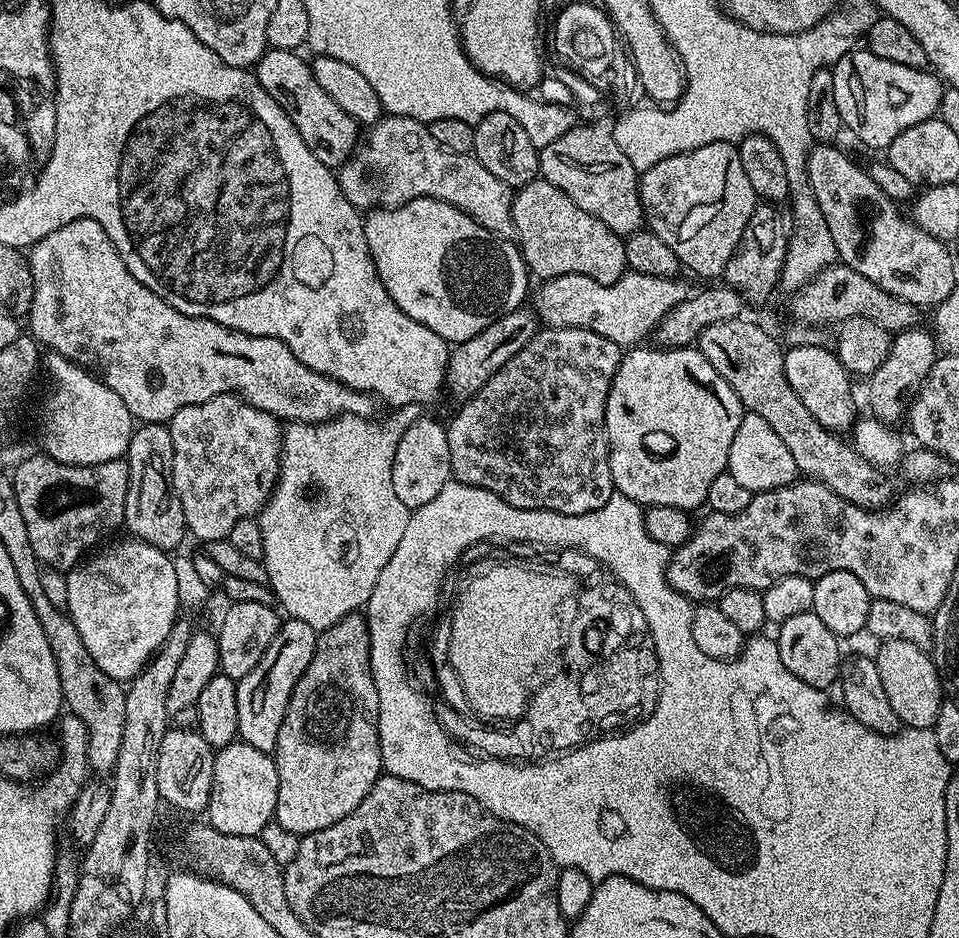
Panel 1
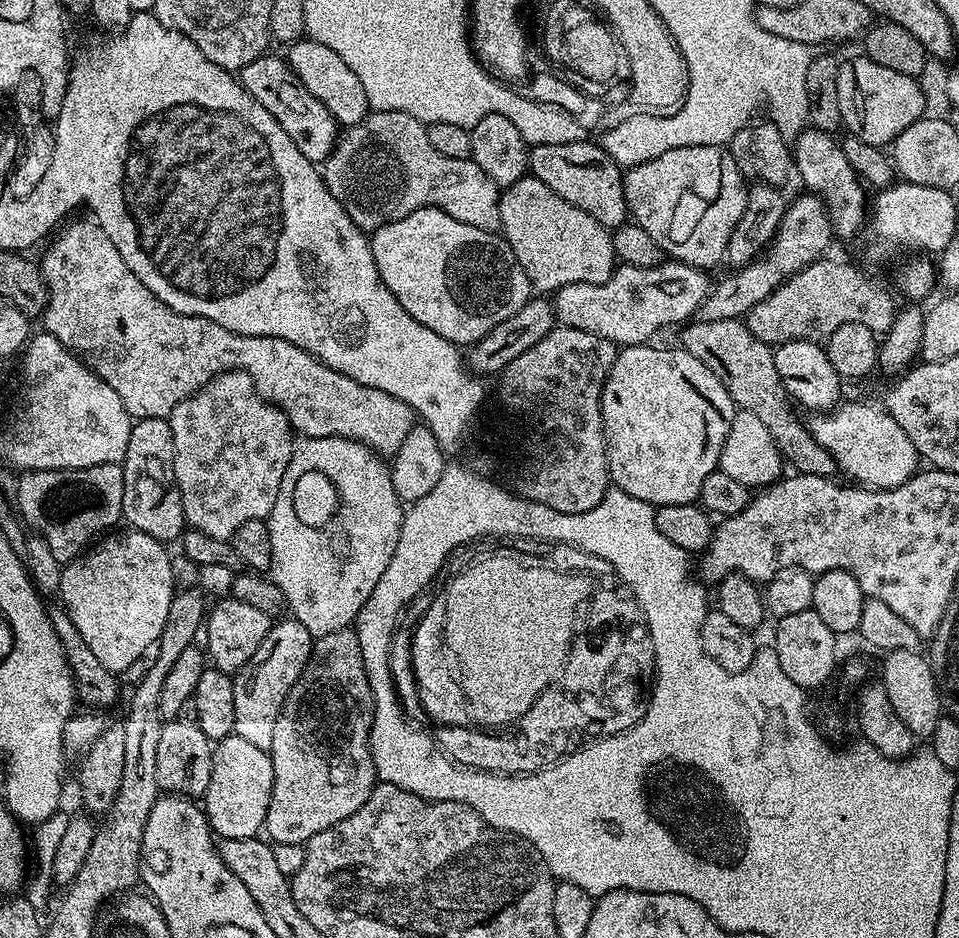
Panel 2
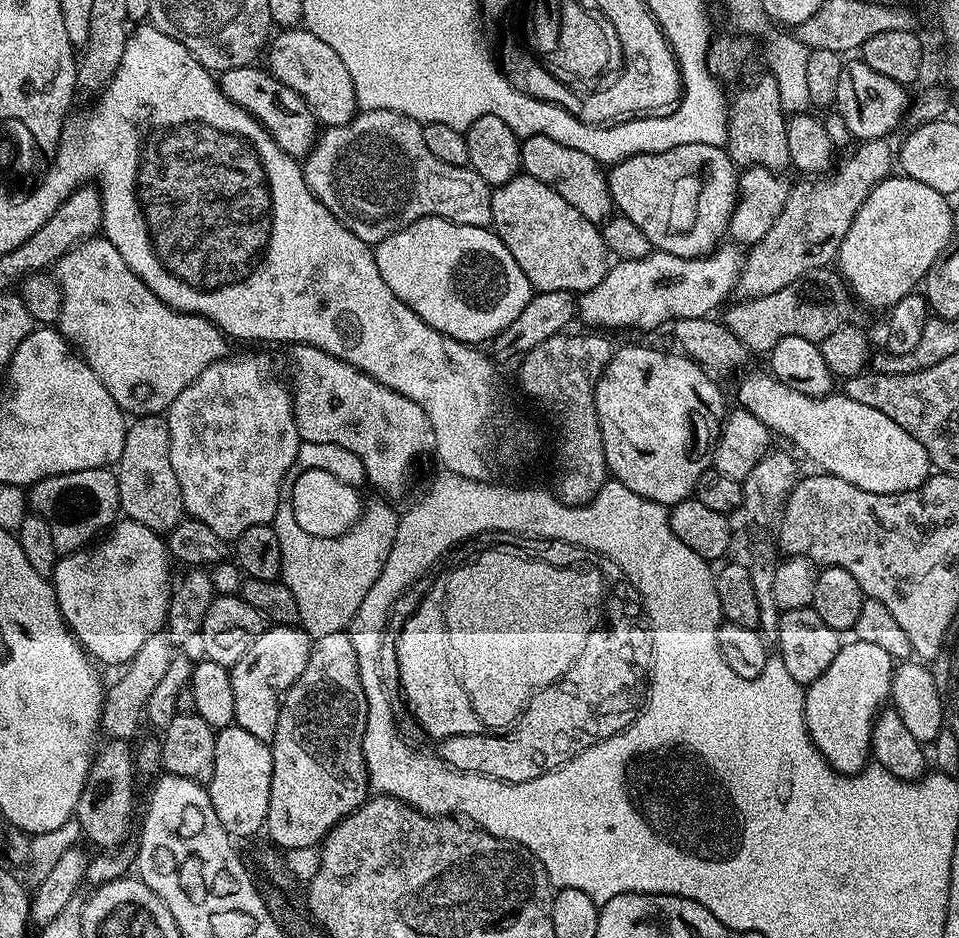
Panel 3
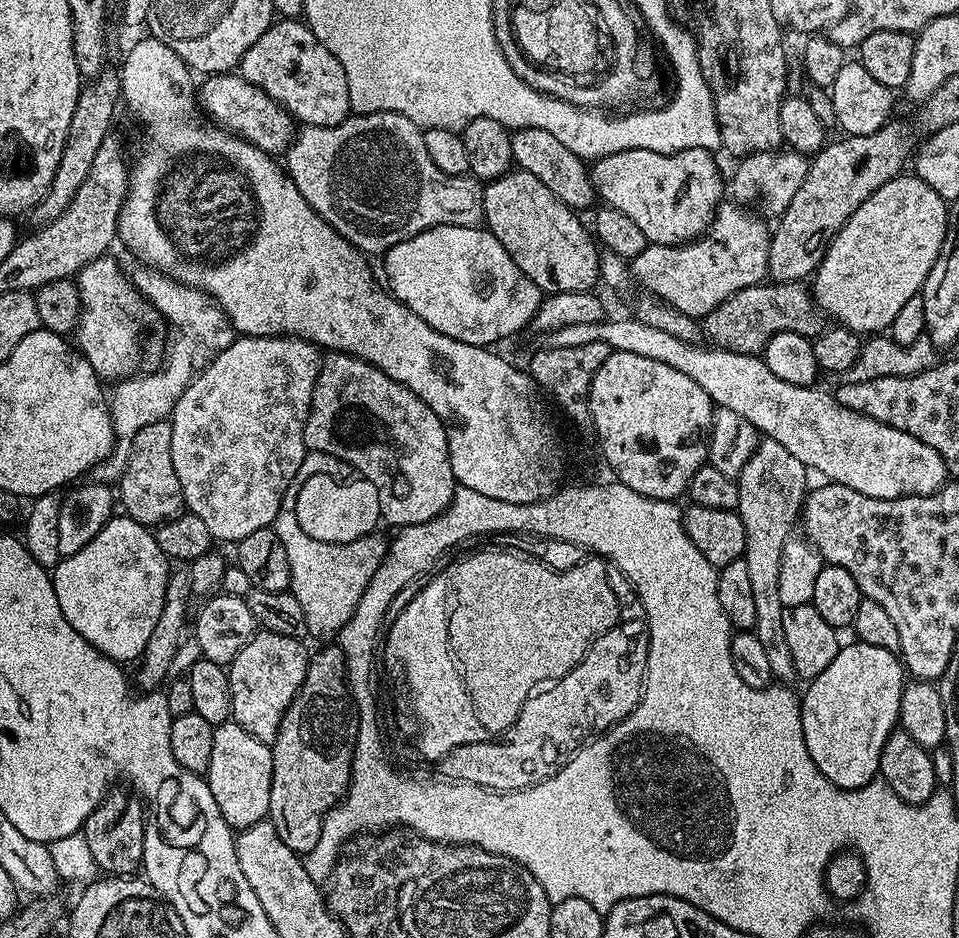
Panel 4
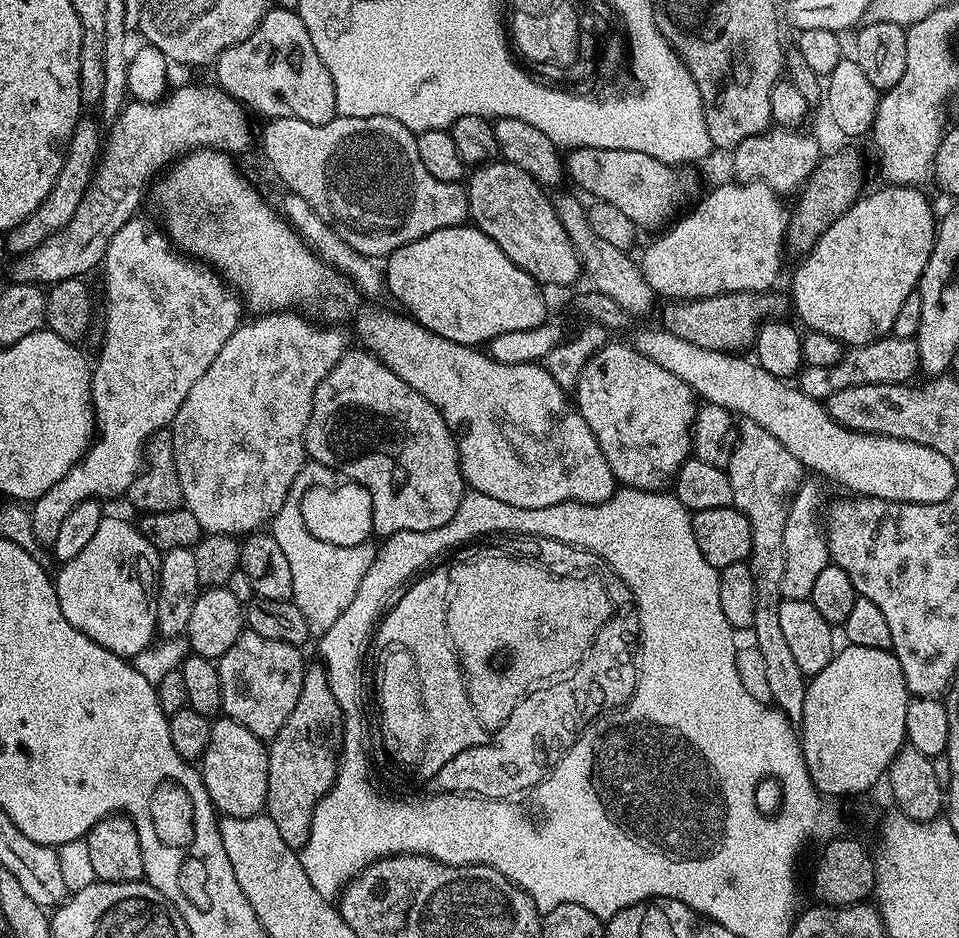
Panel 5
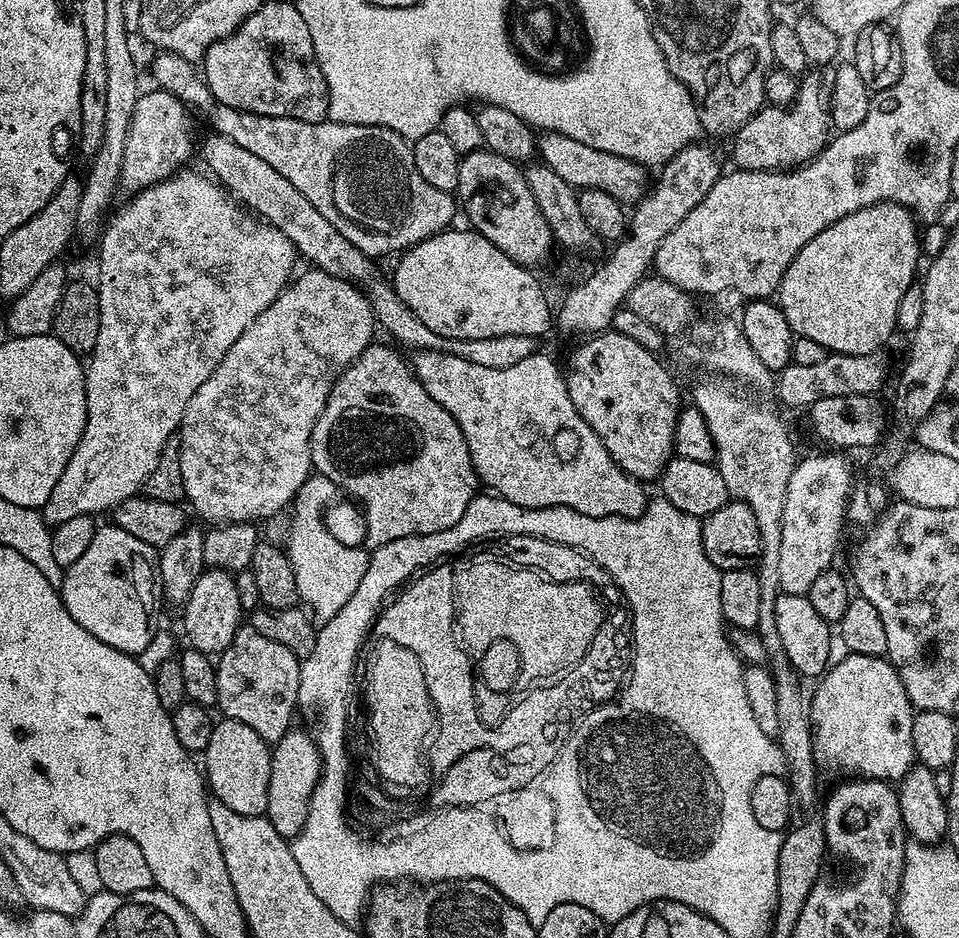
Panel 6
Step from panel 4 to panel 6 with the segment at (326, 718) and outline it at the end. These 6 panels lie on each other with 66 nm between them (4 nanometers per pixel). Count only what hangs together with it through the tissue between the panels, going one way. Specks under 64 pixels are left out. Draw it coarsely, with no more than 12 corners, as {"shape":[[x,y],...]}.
{"shape":[[293,727],[271,749],[268,820],[291,842],[306,826],[322,762]]}

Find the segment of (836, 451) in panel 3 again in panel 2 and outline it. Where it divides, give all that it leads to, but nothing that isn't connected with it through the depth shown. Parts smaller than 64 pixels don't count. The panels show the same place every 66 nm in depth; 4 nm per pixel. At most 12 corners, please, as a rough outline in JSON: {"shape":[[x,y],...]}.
{"shape":[[841,403],[811,417],[837,469],[873,490],[918,471],[883,407]]}

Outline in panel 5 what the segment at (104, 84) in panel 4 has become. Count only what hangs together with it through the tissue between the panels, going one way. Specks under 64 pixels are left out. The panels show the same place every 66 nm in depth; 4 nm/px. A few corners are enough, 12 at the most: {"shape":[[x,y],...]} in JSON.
{"shape":[[81,118],[42,206],[6,234],[23,254],[66,227],[90,186],[102,128]]}

